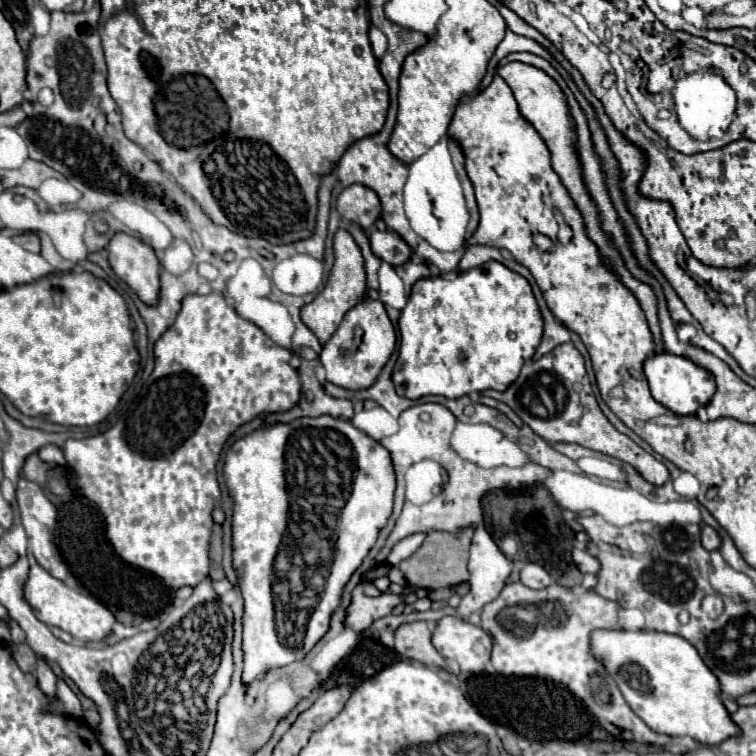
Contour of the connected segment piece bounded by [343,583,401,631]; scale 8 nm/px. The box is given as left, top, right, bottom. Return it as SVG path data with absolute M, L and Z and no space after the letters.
M359 583L351 593L351 603L345 611L343 623L345 623L345 627L351 627L355 631L363 631L375 619L389 615L393 611L393 607L399 603L401 603L401 597L395 597L395 595L367 597L363 593L363 583Z

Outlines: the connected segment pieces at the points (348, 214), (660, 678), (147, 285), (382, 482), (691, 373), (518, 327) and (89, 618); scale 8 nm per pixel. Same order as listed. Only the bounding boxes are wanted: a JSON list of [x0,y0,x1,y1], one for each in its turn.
[[337,185,381,229],[591,631,741,747],[105,233,161,305],[225,415,395,683],[645,353,715,415],[393,261,543,399],[23,565,115,641]]

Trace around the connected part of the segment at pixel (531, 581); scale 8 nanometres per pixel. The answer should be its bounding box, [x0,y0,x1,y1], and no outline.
[521,563,553,589]

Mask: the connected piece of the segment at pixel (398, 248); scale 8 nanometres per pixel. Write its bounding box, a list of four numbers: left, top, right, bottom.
[369,231,411,267]

